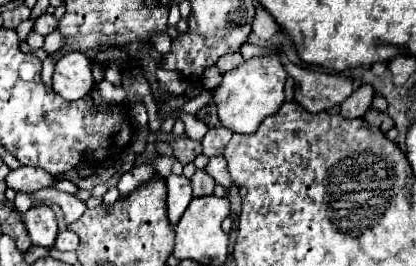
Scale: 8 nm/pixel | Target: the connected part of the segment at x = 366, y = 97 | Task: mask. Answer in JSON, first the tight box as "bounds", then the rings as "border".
{"bounds":[341,84,375,120],"border":[[[369,84],[359,86],[359,88],[341,104],[341,116],[347,118],[347,120],[361,118],[361,116],[369,110],[369,106],[371,106],[371,102],[373,102],[373,96],[375,96],[375,92],[373,92],[373,88],[371,88]]]}

